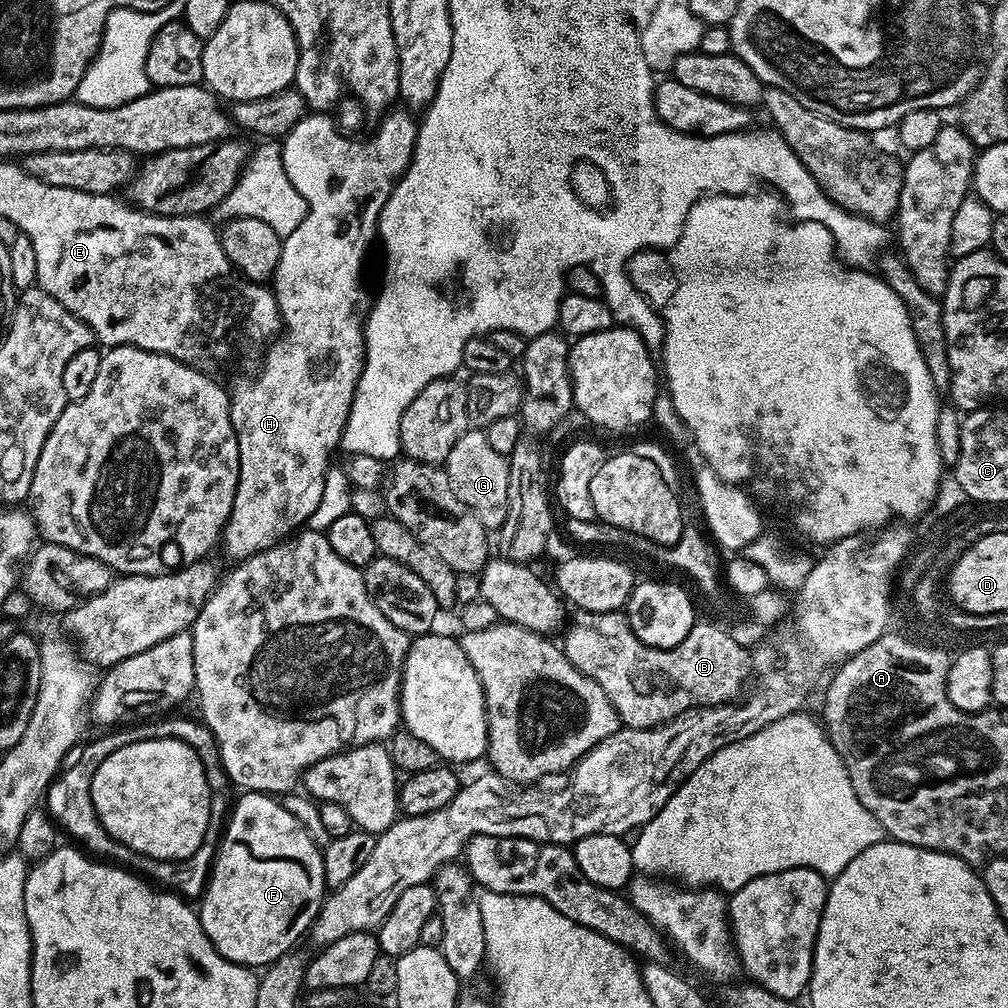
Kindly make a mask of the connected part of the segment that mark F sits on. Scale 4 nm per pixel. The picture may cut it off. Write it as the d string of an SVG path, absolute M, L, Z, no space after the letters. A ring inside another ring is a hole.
M250 792L241 795L241 797L241 800L237 804L235 801L234 807L230 812L230 819L223 829L222 839L219 841L215 859L211 863L207 887L204 889L202 899L199 901L199 904L201 904L200 908L198 907L198 915L202 930L208 935L210 942L218 950L218 954L222 954L225 960L229 960L235 964L243 964L246 968L260 970L267 965L273 964L278 958L282 958L288 952L293 951L297 947L296 943L303 936L305 939L306 933L311 929L313 922L316 921L316 915L319 914L320 907L323 906L326 895L324 854L322 849L310 838L310 834L306 834L302 822L298 822L298 818L294 818L294 814L290 814L290 810L283 808L280 805L279 799L273 798L271 795L263 792Z

